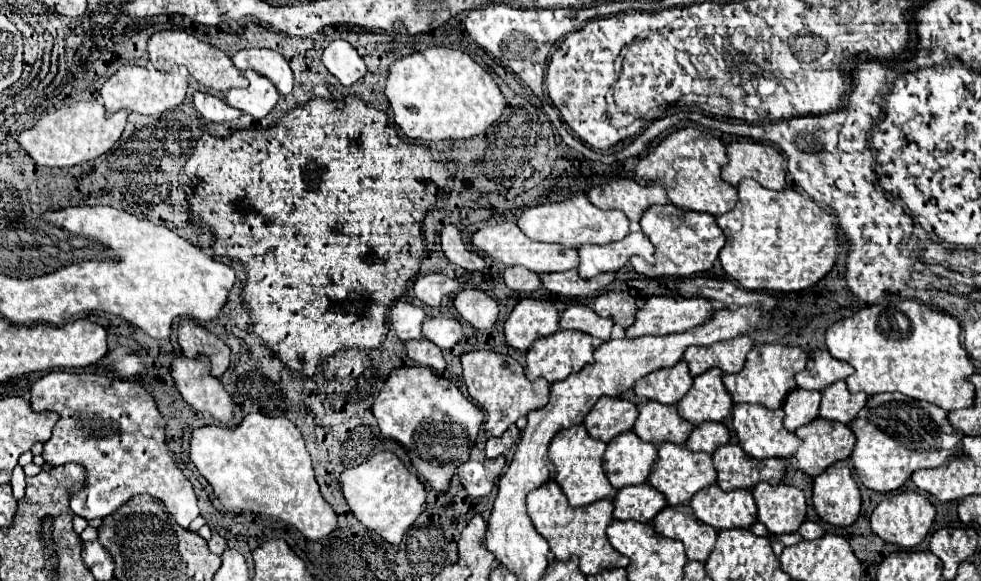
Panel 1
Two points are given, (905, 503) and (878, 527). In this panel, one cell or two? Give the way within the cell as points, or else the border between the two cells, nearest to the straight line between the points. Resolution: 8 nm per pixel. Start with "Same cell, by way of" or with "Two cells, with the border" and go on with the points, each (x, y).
Same cell, by way of (888, 515)

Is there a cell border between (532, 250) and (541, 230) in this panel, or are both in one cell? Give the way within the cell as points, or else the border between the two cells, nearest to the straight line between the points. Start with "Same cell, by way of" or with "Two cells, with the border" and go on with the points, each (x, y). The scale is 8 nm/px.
Two cells, with the border (515, 220), (518, 227), (531, 240), (555, 243), (576, 249)

